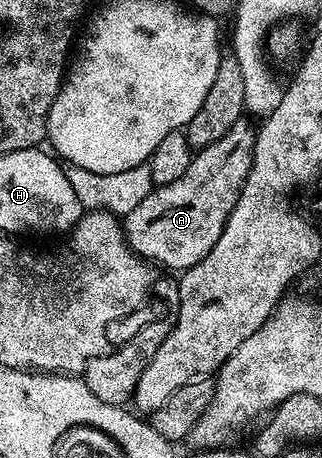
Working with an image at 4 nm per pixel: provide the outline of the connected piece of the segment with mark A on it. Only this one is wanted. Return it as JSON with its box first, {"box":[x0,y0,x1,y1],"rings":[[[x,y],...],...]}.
{"box":[122,117,256,273],"rings":[[[247,117],[238,119],[219,141],[196,150],[183,176],[164,187],[155,187],[145,201],[122,216],[123,236],[134,255],[156,268],[182,273],[197,265],[217,245],[217,237],[221,237],[221,229],[225,229],[229,213],[237,205],[253,161],[256,128],[253,123],[251,127],[250,121]]]}

